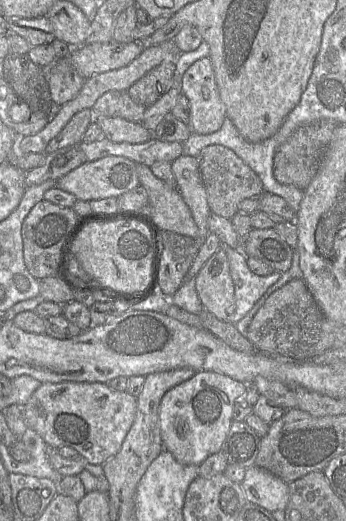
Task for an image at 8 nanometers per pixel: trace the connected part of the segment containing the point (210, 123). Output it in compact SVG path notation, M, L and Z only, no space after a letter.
M209 57L197 60L185 71L180 90L189 100L188 126L192 133L210 134L222 127L227 118L226 107L220 98Z

